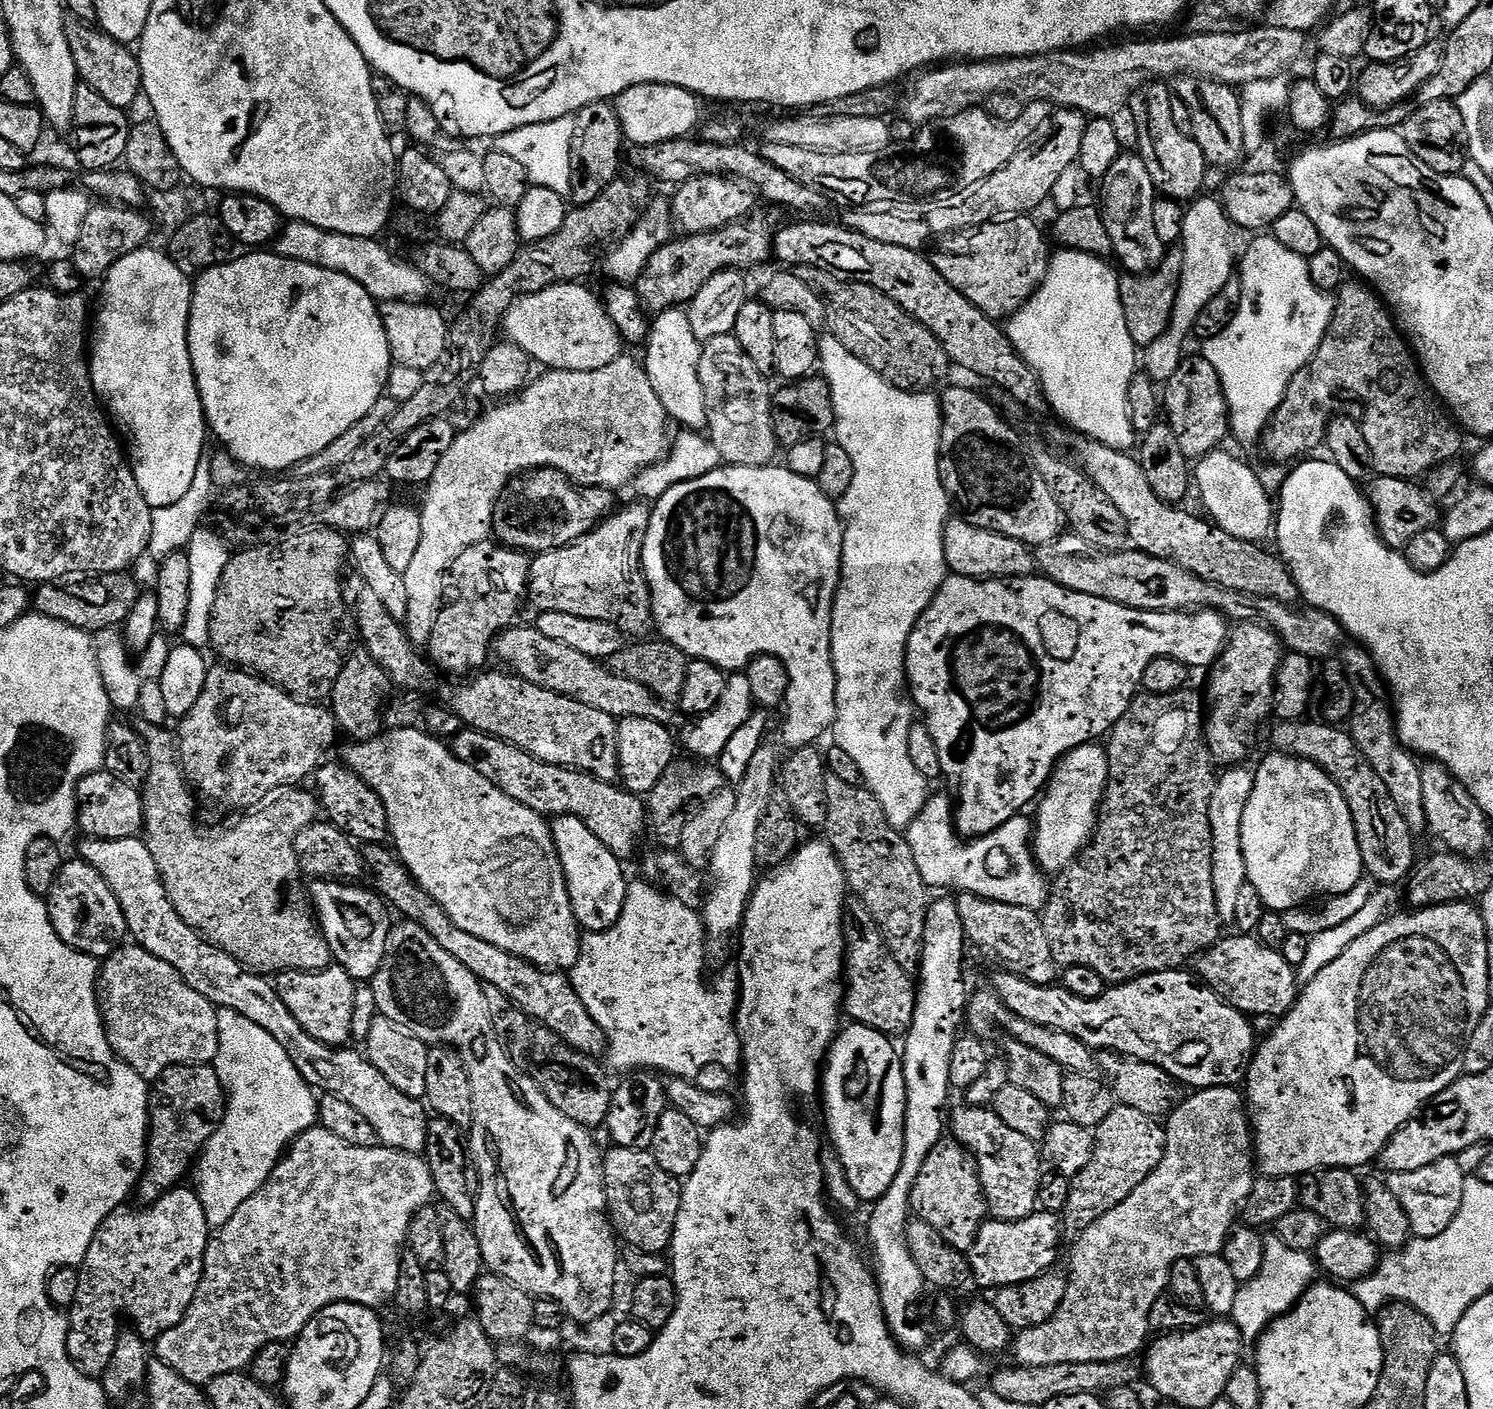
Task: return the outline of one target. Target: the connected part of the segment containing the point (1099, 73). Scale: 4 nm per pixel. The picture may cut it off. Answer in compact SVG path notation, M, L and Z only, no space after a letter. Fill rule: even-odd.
M1257 26L1238 34L1183 35L1173 40L1136 40L1117 48L1065 50L1049 52L1046 56L936 66L913 79L917 80L912 89L902 96L902 110L904 106L904 116L912 126L919 126L983 105L990 94L1001 92L1025 102L1053 100L1053 105L1075 108L1088 118L1110 118L1131 101L1143 84L1164 82L1181 74L1205 76L1207 80L1233 86L1275 81L1276 76L1282 75L1303 54L1306 40L1303 32L1271 26Z

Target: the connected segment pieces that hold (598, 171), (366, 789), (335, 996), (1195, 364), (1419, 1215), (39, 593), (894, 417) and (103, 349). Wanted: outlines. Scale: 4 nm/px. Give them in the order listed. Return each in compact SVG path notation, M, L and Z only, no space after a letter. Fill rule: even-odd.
M594 102L575 113L575 118L574 138L570 142L570 200L573 205L583 206L594 202L621 175L620 151L626 148L626 141L611 103Z
M325 762L316 769L314 781L314 795L329 821L337 828L347 832L353 840L361 845L369 844L383 845L389 839L388 819L386 818L386 806L382 798L368 783L358 774L350 771L343 762Z
M333 966L320 972L282 972L274 980L276 992L286 1002L286 1010L294 1014L298 1026L329 1048L339 1048L352 1040L354 990L357 981L345 968Z
M1203 354L1185 355L1184 361L1162 388L1162 412L1166 423L1174 430L1182 454L1190 462L1201 460L1206 454L1217 451L1224 439L1229 439L1228 403L1218 378L1218 370L1210 366Z
M1455 1156L1430 1162L1430 1166L1422 1166L1422 1170L1387 1173L1386 1183L1390 1194L1402 1202L1402 1210L1406 1210L1406 1218L1410 1218L1410 1230L1415 1239L1438 1238L1438 1234L1454 1222L1458 1206L1462 1206L1464 1178L1462 1166L1458 1166Z
M75 572L55 582L39 585L34 592L34 608L41 616L66 622L83 632L95 634L103 628L116 628L128 619L136 600L142 594L128 572Z
M836 336L819 337L820 359L818 361L819 371L823 379L828 381L832 391L832 401L834 402L834 414L836 415L836 426L834 429L835 439L850 454L850 462L854 462L854 482L850 482L850 490L838 501L838 511L840 522L844 526L844 549L842 550L842 560L840 562L840 584L836 587L836 601L832 603L832 662L834 674L836 675L836 722L834 733L836 732L835 747L846 750L850 758L860 771L860 778L863 787L878 798L890 826L907 830L910 822L918 816L922 806L926 803L930 795L930 782L910 762L910 746L908 745L908 735L914 723L912 717L913 709L906 699L906 677L904 674L904 654L910 634L918 622L920 615L928 609L930 602L936 596L936 591L942 586L945 576L949 575L948 563L944 557L944 527L950 519L950 501L946 490L938 482L938 465L940 462L940 402L931 391L926 392L903 392L901 388L896 388L892 384L884 381L865 360L859 355L851 352L847 343Z
M152 246L139 248L136 252L126 254L118 263L103 277L104 293L100 296L100 336L93 335L90 340L90 371L92 373L92 389L96 391L97 397L105 409L113 417L120 419L124 427L123 435L126 437L126 455L132 466L132 473L138 482L138 490L142 490L142 498L151 508L171 506L185 495L193 483L195 471L198 468L199 459L206 452L204 446L204 432L206 436L206 421L204 418L204 407L200 401L200 391L196 385L194 366L190 358L190 346L188 345L188 323L190 322L190 310L192 309L193 281L173 262L167 251L155 252Z

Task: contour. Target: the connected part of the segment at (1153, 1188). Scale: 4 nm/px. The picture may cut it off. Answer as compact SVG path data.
M1232 1086L1227 1088L1201 1088L1188 1094L1192 1096L1186 1097L1185 1100L1183 1097L1176 1107L1168 1113L1166 1127L1164 1128L1164 1157L1162 1162L1158 1162L1158 1166L1150 1174L1150 1178L1146 1178L1146 1182L1142 1182L1142 1186L1138 1186L1138 1190L1134 1190L1134 1194L1130 1194L1130 1198L1126 1198L1126 1202L1118 1202L1118 1206L1114 1206L1114 1210L1102 1214L1102 1218L1098 1218L1098 1222L1094 1222L1094 1226L1090 1226L1082 1235L1075 1237L1073 1244L1076 1245L1072 1248L1072 1261L1066 1265L1068 1273L1066 1298L1062 1298L1062 1306L1058 1306L1058 1310L1045 1324L1037 1328L1025 1328L1015 1337L1015 1363L1019 1367L1058 1366L1066 1362L1116 1361L1124 1357L1135 1357L1143 1351L1149 1339L1151 1331L1149 1326L1151 1307L1154 1306L1160 1296L1165 1295L1170 1270L1174 1266L1174 1262L1179 1260L1195 1260L1197 1256L1218 1256L1223 1253L1228 1231L1237 1223L1238 1213L1243 1209L1246 1198L1250 1194L1254 1183L1254 1175L1252 1176L1252 1168L1254 1172L1252 1125L1245 1097L1241 1093L1239 1096L1236 1091L1237 1089Z

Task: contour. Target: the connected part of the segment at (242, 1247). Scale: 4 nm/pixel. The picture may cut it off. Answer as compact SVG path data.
M319 1126L306 1130L281 1156L268 1181L250 1198L246 1198L246 1202L242 1202L242 1206L238 1206L238 1214L234 1214L234 1218L230 1218L230 1222L226 1222L226 1226L219 1228L209 1239L208 1249L204 1255L204 1273L200 1275L200 1285L196 1291L194 1302L188 1307L182 1322L178 1322L178 1326L166 1330L166 1334L162 1334L154 1341L155 1359L166 1362L166 1366L170 1366L170 1370L178 1370L178 1374L182 1374L182 1378L206 1386L222 1374L244 1372L251 1365L253 1358L266 1346L295 1341L301 1330L319 1312L326 1310L326 1306L361 1304L373 1310L379 1309L379 1304L384 1304L387 1300L389 1303L398 1290L400 1258L408 1244L408 1231L411 1228L412 1219L423 1208L429 1207L435 1196L436 1183L430 1174L428 1161L424 1159L423 1155L415 1156L409 1152L399 1152L383 1146L375 1148L350 1146L346 1142L342 1142L342 1138L330 1134L330 1130Z

